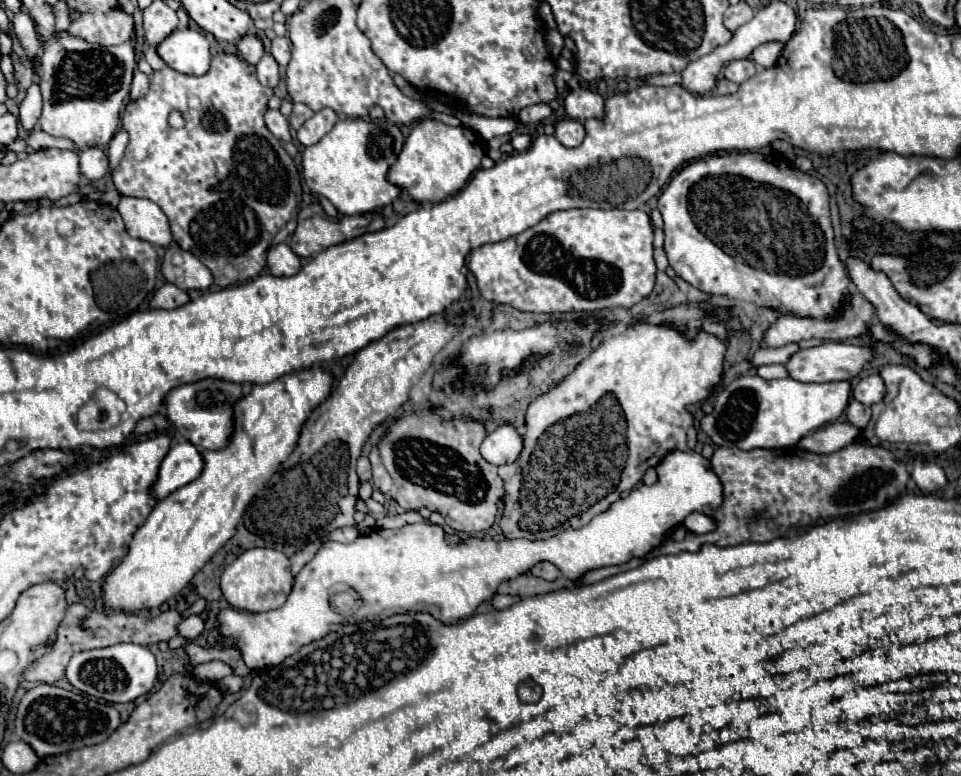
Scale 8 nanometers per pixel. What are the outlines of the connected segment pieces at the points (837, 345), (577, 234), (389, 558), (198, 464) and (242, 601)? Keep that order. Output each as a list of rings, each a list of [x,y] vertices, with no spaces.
[[[823,341],[819,347],[811,349],[799,349],[795,351],[789,361],[785,363],[785,369],[789,377],[803,381],[803,383],[827,383],[827,381],[841,381],[841,379],[853,379],[861,373],[863,365],[873,357],[871,349],[849,345],[846,342]]]
[[[567,209],[547,215],[535,227],[507,241],[489,243],[471,251],[469,269],[487,301],[507,303],[519,311],[533,313],[595,313],[615,307],[633,307],[653,291],[653,225],[645,211],[621,209]]]
[[[671,451],[655,467],[655,471],[659,477],[657,483],[639,485],[639,487],[631,489],[629,495],[617,499],[605,513],[595,515],[587,525],[577,527],[577,529],[575,527],[565,529],[549,539],[537,539],[537,541],[499,539],[499,541],[493,541],[493,539],[465,537],[457,545],[451,545],[451,543],[447,543],[445,531],[439,525],[423,521],[423,523],[405,525],[405,527],[393,529],[393,531],[377,529],[377,531],[371,531],[367,535],[359,535],[357,541],[353,541],[349,545],[339,543],[339,541],[331,541],[329,543],[331,555],[329,555],[329,559],[321,559],[321,561],[331,563],[331,587],[335,583],[343,581],[343,583],[351,585],[361,595],[363,607],[357,611],[357,619],[363,619],[367,615],[379,615],[381,611],[393,609],[393,607],[401,607],[405,611],[411,611],[417,607],[419,611],[429,611],[433,617],[439,617],[447,625],[459,623],[461,619],[471,617],[473,611],[483,601],[493,599],[497,585],[501,581],[515,579],[517,575],[527,573],[533,565],[537,565],[541,561],[551,561],[553,565],[557,565],[567,579],[577,579],[585,571],[599,569],[605,565],[621,565],[621,563],[627,563],[635,557],[647,555],[649,549],[663,543],[663,539],[677,525],[681,525],[689,513],[699,511],[705,515],[713,515],[715,509],[719,509],[719,505],[723,503],[723,485],[721,485],[719,477],[715,477],[709,459],[705,459],[697,451]]]
[[[189,441],[173,445],[161,463],[159,477],[153,485],[153,495],[157,499],[163,499],[175,489],[195,481],[201,475],[203,465],[203,455],[197,451],[195,445],[191,445]]]
[[[249,549],[241,553],[221,575],[221,591],[227,603],[235,609],[249,613],[263,613],[279,609],[291,593],[293,577],[289,571],[289,559],[277,549]]]

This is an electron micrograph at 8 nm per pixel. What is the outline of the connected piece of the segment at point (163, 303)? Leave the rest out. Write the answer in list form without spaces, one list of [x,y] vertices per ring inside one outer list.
[[[165,283],[163,287],[155,289],[151,301],[149,301],[149,307],[155,307],[155,309],[175,309],[183,303],[189,301],[189,293],[181,291],[179,287],[171,285],[171,283]]]

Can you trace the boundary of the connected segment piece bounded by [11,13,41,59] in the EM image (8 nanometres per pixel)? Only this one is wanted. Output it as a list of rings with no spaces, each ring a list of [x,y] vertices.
[[[27,13],[13,15],[11,27],[13,27],[13,33],[17,35],[17,39],[21,41],[23,49],[27,51],[29,59],[33,59],[35,55],[41,53],[41,45],[39,45],[39,39],[37,39],[37,33],[35,33],[35,23]]]

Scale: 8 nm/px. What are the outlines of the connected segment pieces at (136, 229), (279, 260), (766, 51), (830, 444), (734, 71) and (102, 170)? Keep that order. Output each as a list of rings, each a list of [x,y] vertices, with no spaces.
[[[121,197],[117,211],[121,213],[131,237],[161,247],[167,247],[173,241],[167,217],[153,201],[137,197]]]
[[[287,243],[273,245],[267,255],[267,267],[273,275],[295,275],[301,267],[301,259],[293,253]]]
[[[779,41],[763,43],[753,51],[753,61],[761,67],[773,67],[777,63],[781,51],[783,51],[783,43],[779,43]]]
[[[831,423],[825,427],[819,427],[815,433],[805,435],[799,441],[799,449],[811,451],[811,453],[835,453],[849,443],[853,443],[859,437],[859,429],[851,423]]]
[[[737,59],[737,61],[729,61],[725,65],[725,73],[727,79],[735,81],[735,83],[743,83],[749,77],[755,75],[755,63],[751,59]]]
[[[89,147],[81,151],[79,161],[81,161],[81,173],[91,181],[99,181],[109,173],[109,157],[99,147]]]

